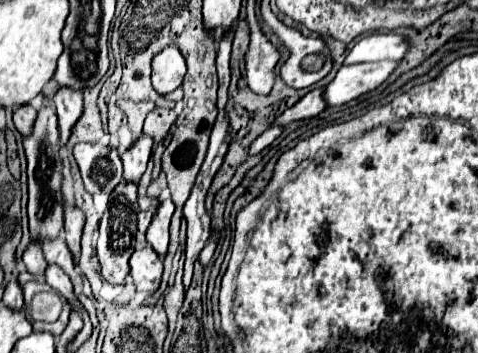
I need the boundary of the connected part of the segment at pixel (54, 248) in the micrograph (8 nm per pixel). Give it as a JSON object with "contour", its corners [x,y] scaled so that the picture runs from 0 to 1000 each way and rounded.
{"contour":[[[123,671],[123,677],[115,677],[115,683],[103,683],[103,677],[98,677],[98,683],[90,688],[90,717],[94,717],[94,739],[98,739],[98,745],[123,751],[123,756],[144,779],[144,790],[149,790],[149,802],[153,802],[157,819],[169,813],[169,785],[165,785],[161,768],[157,768],[149,711],[140,705],[132,671]]]}

